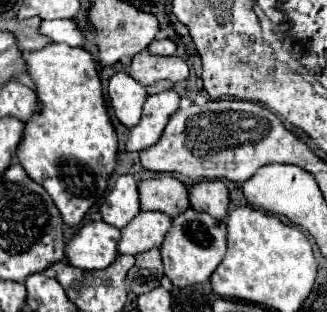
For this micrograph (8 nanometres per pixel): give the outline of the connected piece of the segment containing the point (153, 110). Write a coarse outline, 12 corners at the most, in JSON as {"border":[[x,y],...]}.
{"border":[[174,90],[148,96],[126,150],[142,152],[160,140],[180,106]]}

